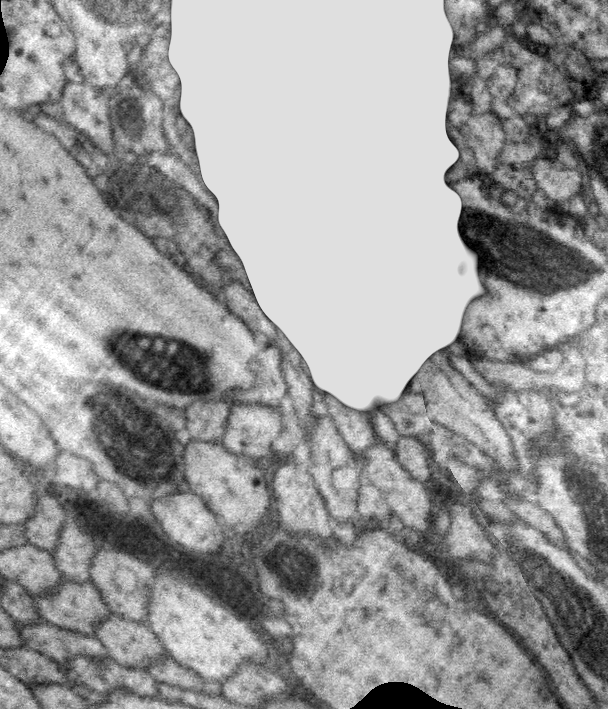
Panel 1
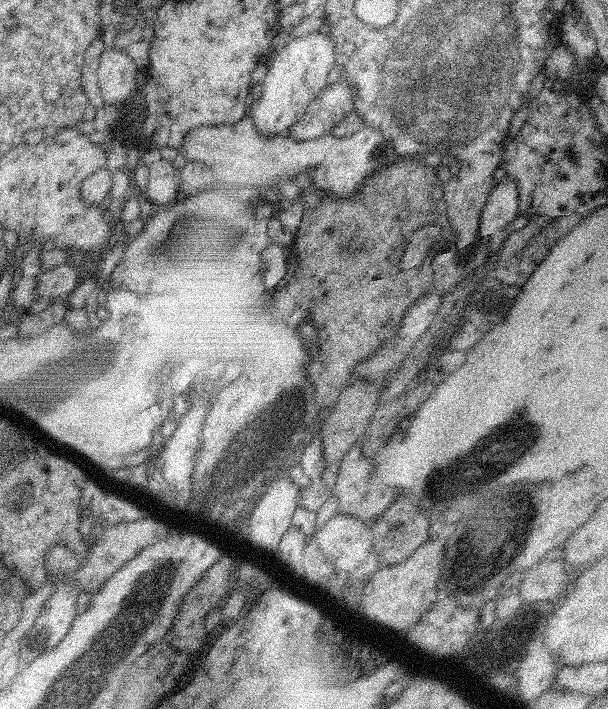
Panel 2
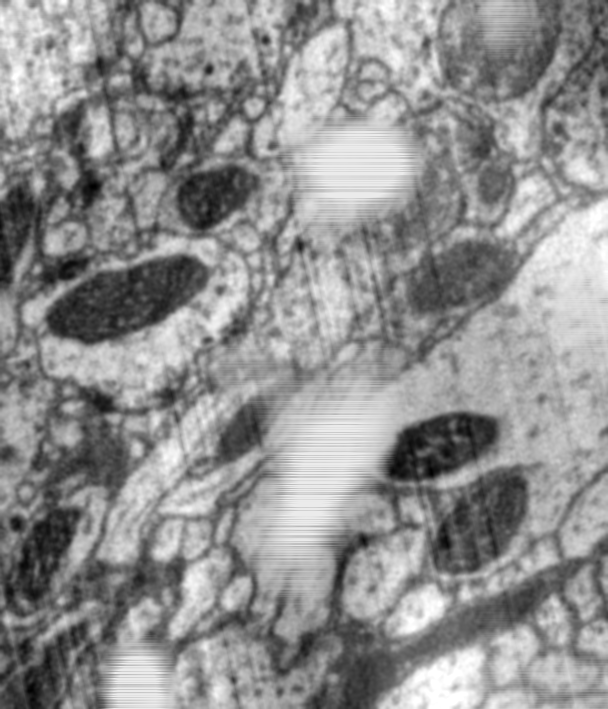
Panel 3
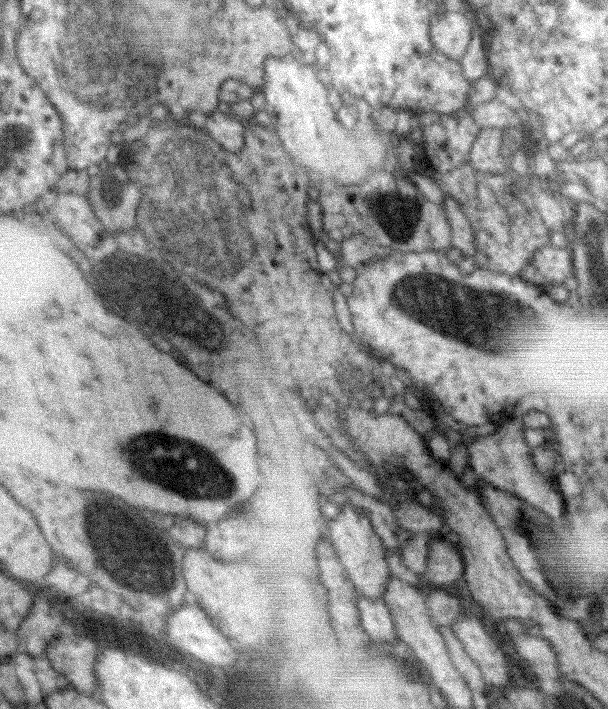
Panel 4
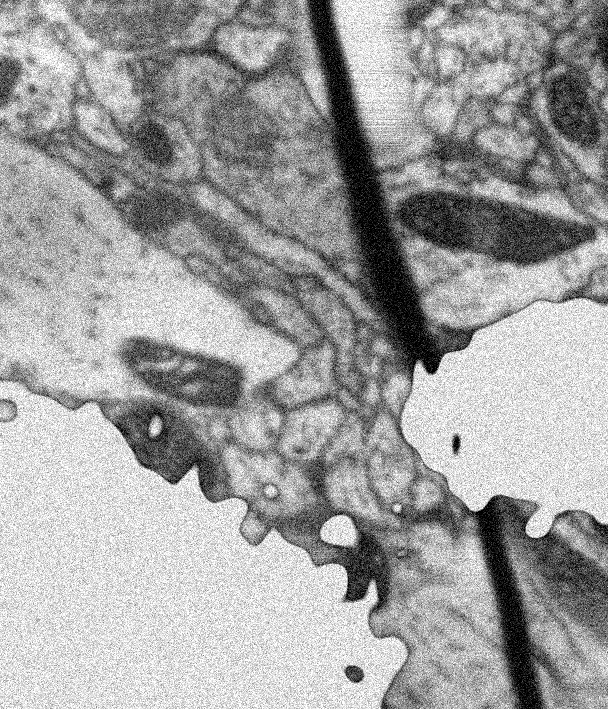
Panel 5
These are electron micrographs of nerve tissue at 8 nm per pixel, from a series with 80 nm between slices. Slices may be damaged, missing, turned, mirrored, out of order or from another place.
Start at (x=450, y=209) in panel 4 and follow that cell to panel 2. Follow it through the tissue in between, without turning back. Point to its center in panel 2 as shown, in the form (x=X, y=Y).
(x=37, y=188)

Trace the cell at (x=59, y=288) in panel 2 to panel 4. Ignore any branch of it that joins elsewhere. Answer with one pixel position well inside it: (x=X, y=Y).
(x=555, y=264)

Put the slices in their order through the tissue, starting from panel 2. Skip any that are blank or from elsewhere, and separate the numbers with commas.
2, 5, 1, 3, 4

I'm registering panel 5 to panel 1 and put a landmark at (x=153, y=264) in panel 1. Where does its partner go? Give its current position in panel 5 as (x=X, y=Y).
(x=191, y=281)

